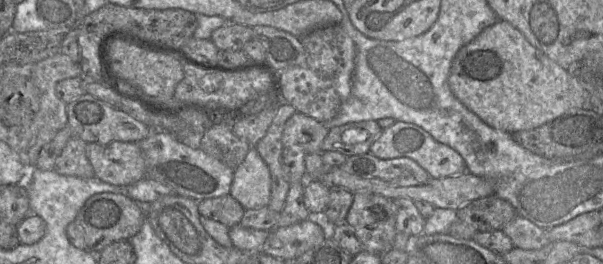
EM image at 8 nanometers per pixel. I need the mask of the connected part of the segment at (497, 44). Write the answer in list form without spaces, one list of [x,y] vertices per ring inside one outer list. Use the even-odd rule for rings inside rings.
[[[499,19],[484,29],[455,55],[448,76],[455,97],[489,126],[510,134],[549,123],[573,109],[582,108],[586,90],[571,71],[533,46],[511,23]]]

